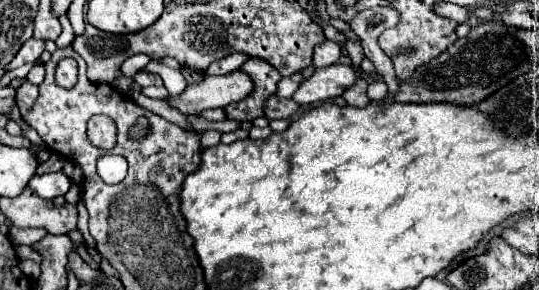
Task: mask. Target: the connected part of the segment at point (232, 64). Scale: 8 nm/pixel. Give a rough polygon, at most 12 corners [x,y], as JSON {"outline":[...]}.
{"outline":[[233,53],[209,65],[209,75],[237,71],[249,59],[247,53]]}

